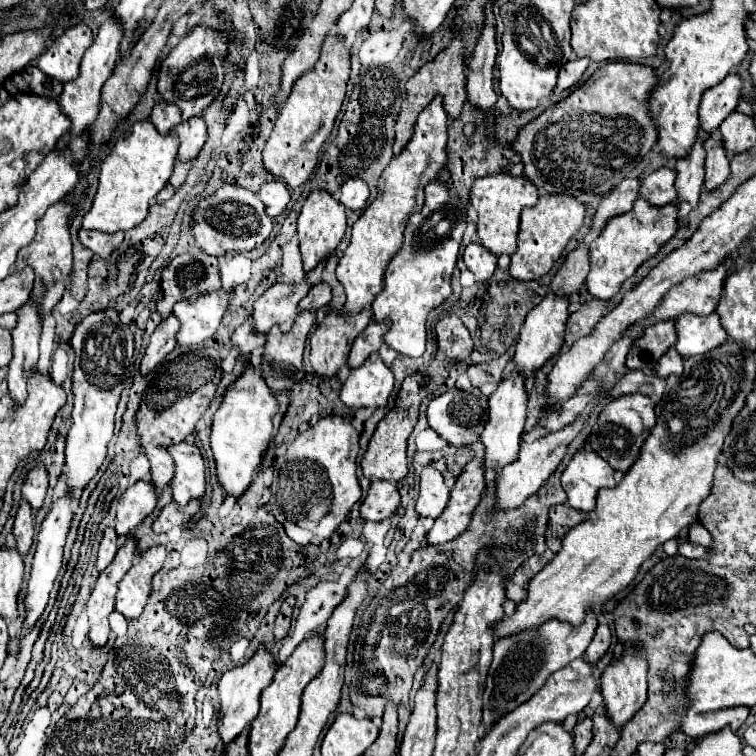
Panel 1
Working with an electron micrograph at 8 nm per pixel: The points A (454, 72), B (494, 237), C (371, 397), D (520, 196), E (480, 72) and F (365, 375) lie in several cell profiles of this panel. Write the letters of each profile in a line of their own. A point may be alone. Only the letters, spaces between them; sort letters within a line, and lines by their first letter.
A
B D
C F
E

